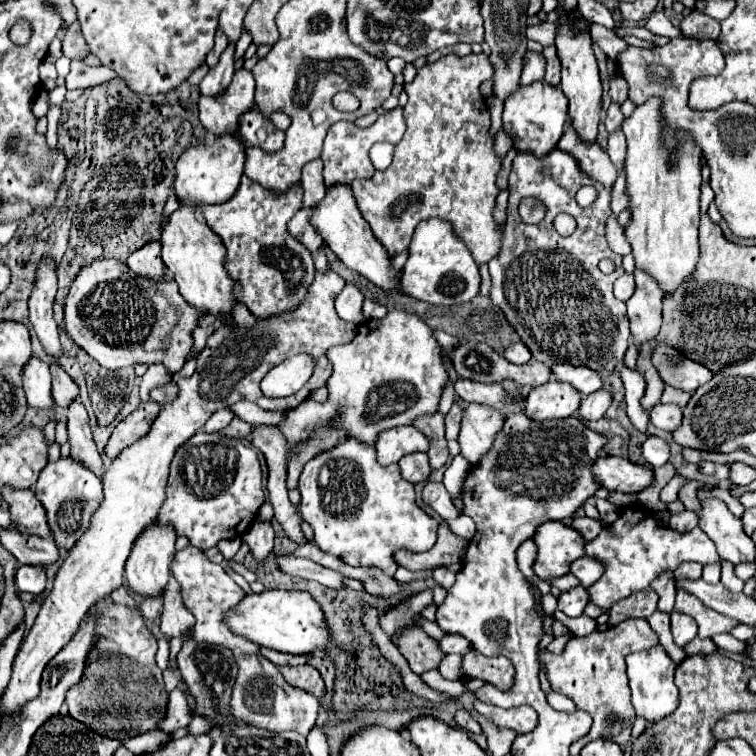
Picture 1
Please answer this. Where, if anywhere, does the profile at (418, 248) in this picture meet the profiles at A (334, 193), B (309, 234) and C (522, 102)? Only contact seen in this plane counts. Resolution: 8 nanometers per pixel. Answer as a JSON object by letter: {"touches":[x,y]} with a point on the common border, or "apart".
{"A":{"touches":[397,281]},"B":"apart","C":"apart"}

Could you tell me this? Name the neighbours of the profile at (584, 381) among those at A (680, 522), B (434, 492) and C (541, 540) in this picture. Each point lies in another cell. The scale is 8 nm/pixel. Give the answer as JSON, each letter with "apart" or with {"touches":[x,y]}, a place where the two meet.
{"A":"apart","B":"apart","C":"apart"}

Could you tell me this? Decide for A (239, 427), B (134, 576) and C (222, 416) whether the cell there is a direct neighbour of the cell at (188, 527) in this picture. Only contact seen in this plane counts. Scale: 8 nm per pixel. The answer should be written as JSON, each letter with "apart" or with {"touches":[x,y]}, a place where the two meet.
{"A":{"touches":[230,437]},"B":{"touches":[167,526]},"C":{"touches":[209,432]}}

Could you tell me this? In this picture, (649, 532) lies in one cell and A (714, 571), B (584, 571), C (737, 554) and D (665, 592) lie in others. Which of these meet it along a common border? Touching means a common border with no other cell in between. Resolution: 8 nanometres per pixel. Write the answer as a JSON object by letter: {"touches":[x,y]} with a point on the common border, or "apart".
{"A":{"touches":[713,563]},"B":{"touches":[601,563]},"C":{"touches":[711,542]},"D":{"touches":[660,575]}}

